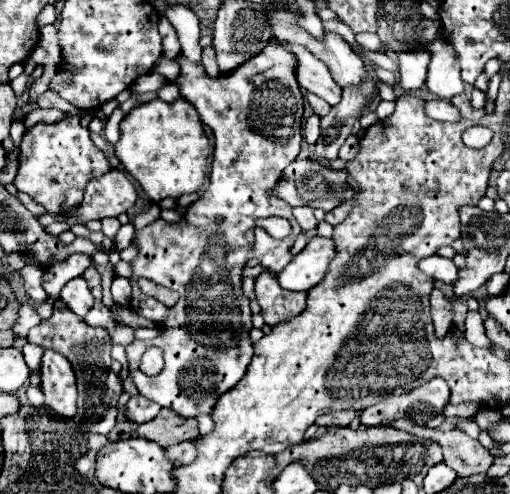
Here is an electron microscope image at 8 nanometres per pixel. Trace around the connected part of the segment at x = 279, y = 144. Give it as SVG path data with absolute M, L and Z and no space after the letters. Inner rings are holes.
M270 44L258 56L250 58L246 64L242 64L240 68L230 72L230 76L218 76L214 80L210 76L206 76L202 64L194 64L194 62L186 60L184 56L178 56L176 60L180 64L180 76L176 80L176 84L180 88L180 96L196 106L200 120L214 134L210 186L202 194L202 198L186 210L186 216L182 222L170 224L170 222L158 218L152 224L148 224L146 228L136 230L132 244L136 242L138 256L136 256L136 260L130 262L132 272L134 272L132 280L146 276L152 282L156 282L158 278L164 276L164 268L166 268L166 288L178 290L180 300L172 308L160 304L156 298L144 298L138 304L138 314L160 322L160 328L158 328L160 336L150 342L136 340L134 344L126 346L126 356L130 360L130 376L134 378L134 384L142 396L158 402L164 408L178 412L180 416L196 416L202 412L210 414L216 400L224 392L228 392L232 386L236 386L238 380L246 374L246 368L252 360L252 342L248 338L252 314L248 308L248 300L242 292L242 270L244 270L246 262L250 258L258 258L261 265L276 274L280 273L280 270L292 260L290 248L292 248L296 236L302 232L302 228L298 226L298 222L292 216L292 206L288 206L280 198L268 198L266 192L278 184L284 168L290 162L294 162L300 152L300 126L302 126L302 114L304 114L304 98L302 98L302 92L300 92L300 86L296 80L294 54L282 46ZM216 216L224 216L224 222L216 224L214 222ZM270 216L286 218L292 226L292 232L286 238L276 240L264 228L256 228L254 222L258 218L270 218ZM250 228L254 228L254 246L248 246L244 240L244 234ZM212 322L222 322L222 326L242 324L242 334L236 334L234 330L214 330L214 328L196 330L194 328L194 326L212 326ZM148 346L158 346L164 350L164 368L158 376L146 376L144 372L138 370L144 348L148 348Z

